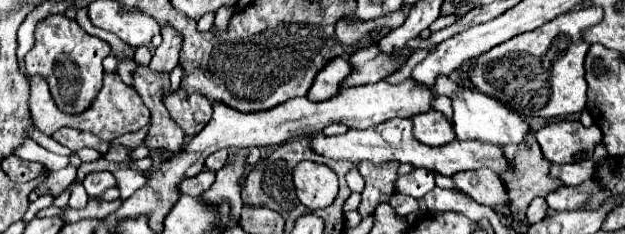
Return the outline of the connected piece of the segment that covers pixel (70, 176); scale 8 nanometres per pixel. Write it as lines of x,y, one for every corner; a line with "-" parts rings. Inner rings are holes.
72,153
68,167
59,171
50,172
47,179
37,186
34,191
39,197
50,193
56,198
74,181
80,163
82,163
82,161
76,157
76,153

